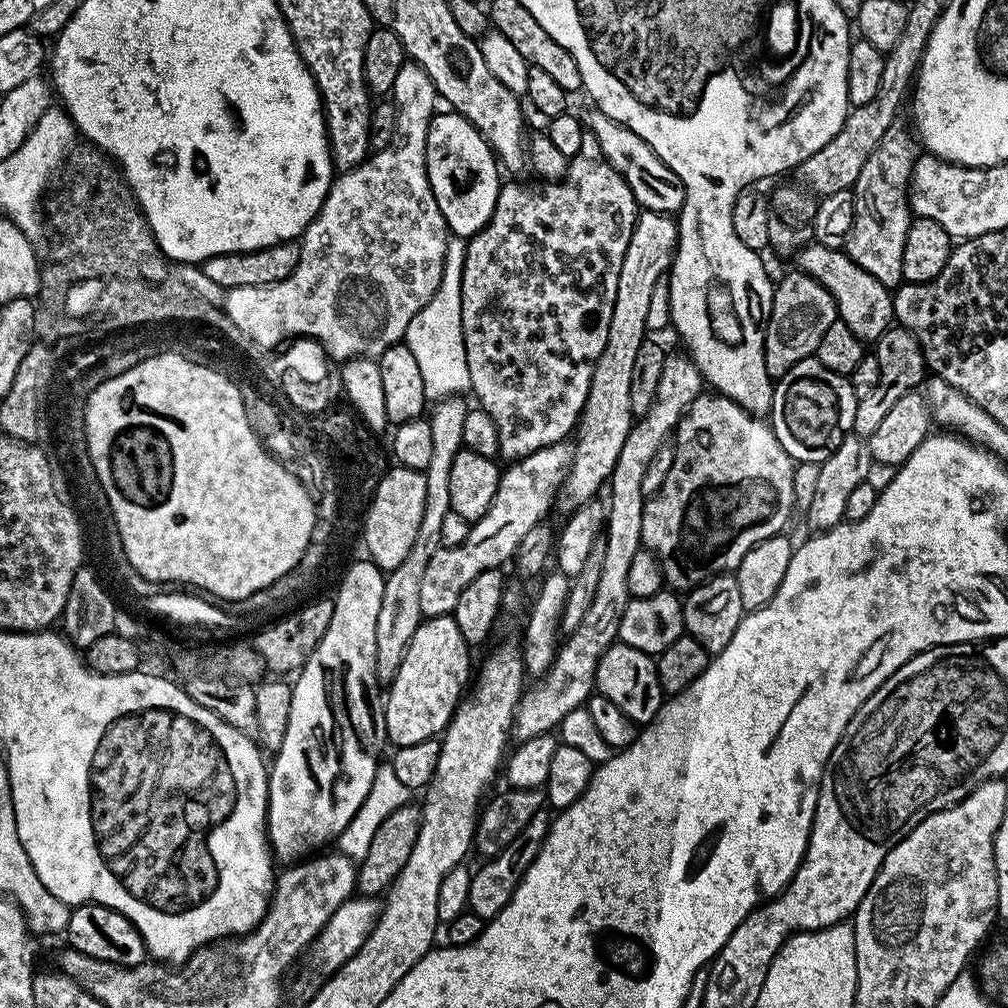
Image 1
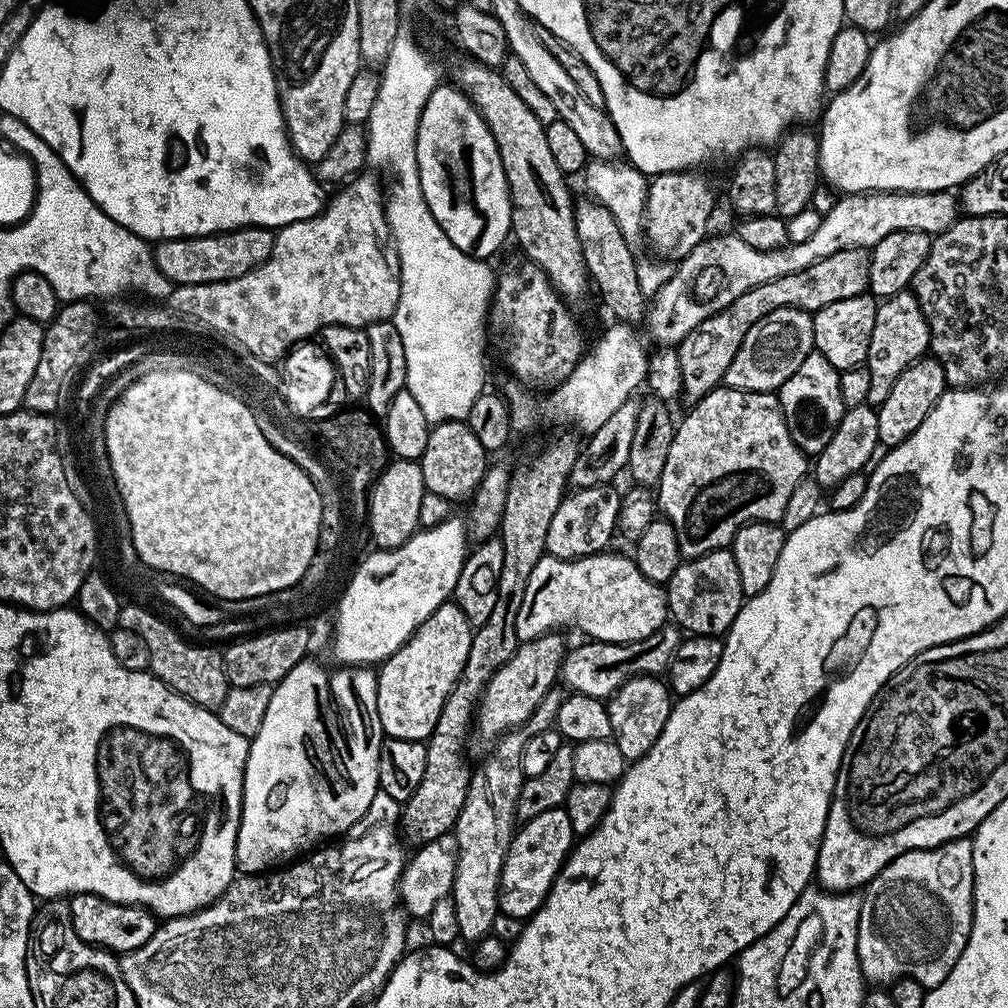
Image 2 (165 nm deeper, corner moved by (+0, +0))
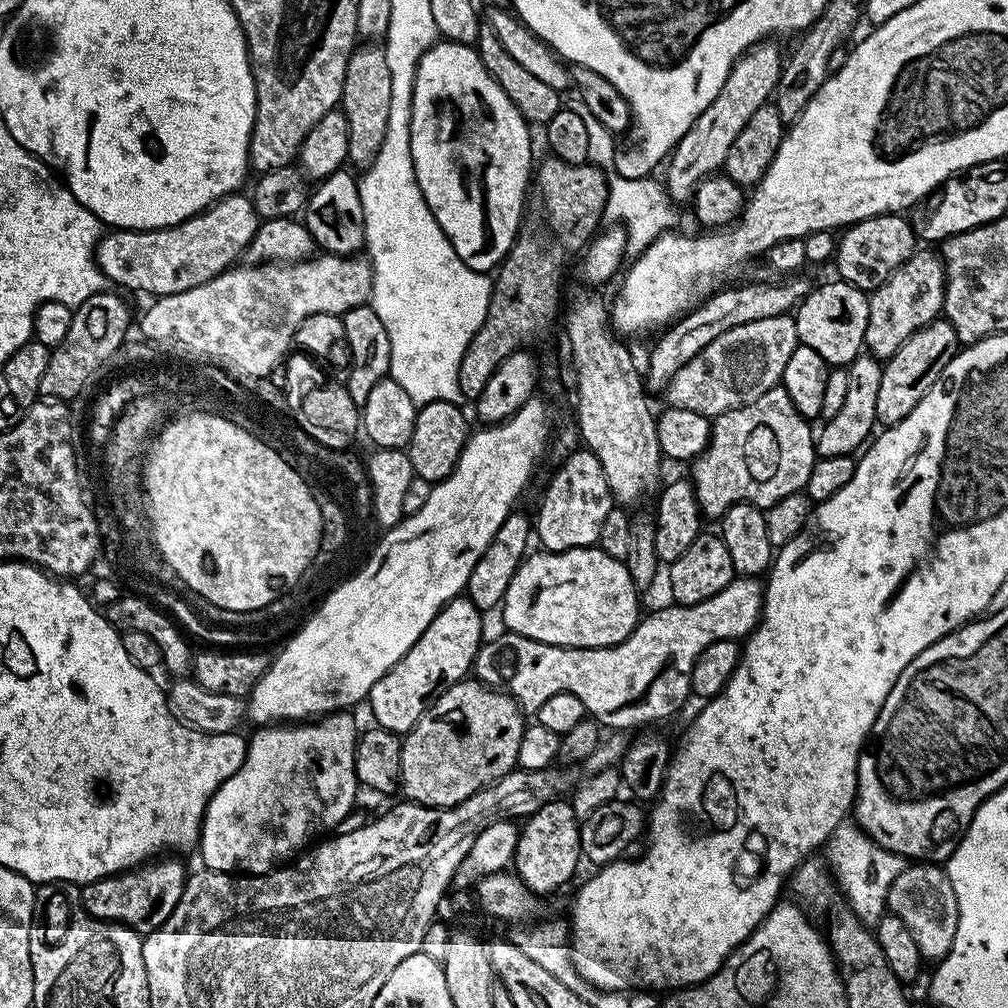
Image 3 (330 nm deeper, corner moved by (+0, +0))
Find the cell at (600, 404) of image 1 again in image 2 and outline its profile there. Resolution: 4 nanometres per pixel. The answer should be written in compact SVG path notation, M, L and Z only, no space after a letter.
M703 171L661 172L651 177L646 198L643 235L648 235L648 244L657 252L661 261L679 262L694 246L709 235L708 219L716 204L716 192L703 176Z

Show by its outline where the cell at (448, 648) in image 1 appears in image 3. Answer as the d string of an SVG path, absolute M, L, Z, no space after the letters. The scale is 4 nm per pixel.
M458 595L449 604L444 605L443 610L434 618L434 622L430 622L426 630L422 630L422 638L418 638L418 642L414 642L414 646L406 650L404 657L387 674L378 678L378 682L374 682L374 686L368 691L366 704L367 707L372 707L372 716L376 719L373 721L379 727L397 734L408 733L418 722L418 718L422 718L424 711L431 708L447 688L465 679L473 671L476 655L485 635L484 624L480 619L482 619L480 609L474 606L474 602L468 600L467 595Z

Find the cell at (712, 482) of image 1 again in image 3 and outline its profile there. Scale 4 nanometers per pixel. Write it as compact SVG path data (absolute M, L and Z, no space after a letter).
M783 386L772 388L754 402L743 404L740 408L732 408L715 417L711 421L708 447L690 464L690 479L696 489L701 513L705 517L723 518L730 506L745 502L766 510L774 506L778 498L786 498L786 494L804 492L808 487L810 470L818 459L812 427L809 421L798 414L794 402L790 402L790 394L786 394Z

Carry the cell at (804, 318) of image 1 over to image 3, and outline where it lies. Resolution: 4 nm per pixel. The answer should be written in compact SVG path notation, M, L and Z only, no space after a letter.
M791 315L774 318L758 318L758 322L746 322L718 334L710 346L706 346L668 384L667 403L673 408L696 411L709 418L721 416L732 408L740 408L777 387L784 379L786 362L794 354L798 343L796 321Z

